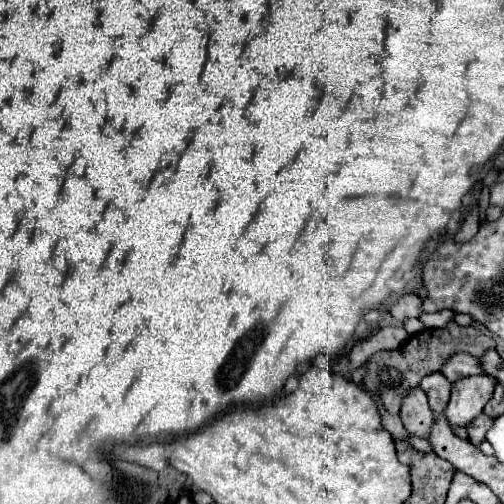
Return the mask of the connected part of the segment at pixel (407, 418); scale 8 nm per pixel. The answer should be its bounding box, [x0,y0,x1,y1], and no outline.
[399,389,435,439]

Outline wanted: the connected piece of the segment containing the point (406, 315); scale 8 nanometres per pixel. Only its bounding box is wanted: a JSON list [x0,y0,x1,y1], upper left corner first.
[391,295,423,321]

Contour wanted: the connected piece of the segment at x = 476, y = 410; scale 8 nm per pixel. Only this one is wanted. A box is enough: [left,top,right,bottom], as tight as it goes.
[445,375,497,427]

